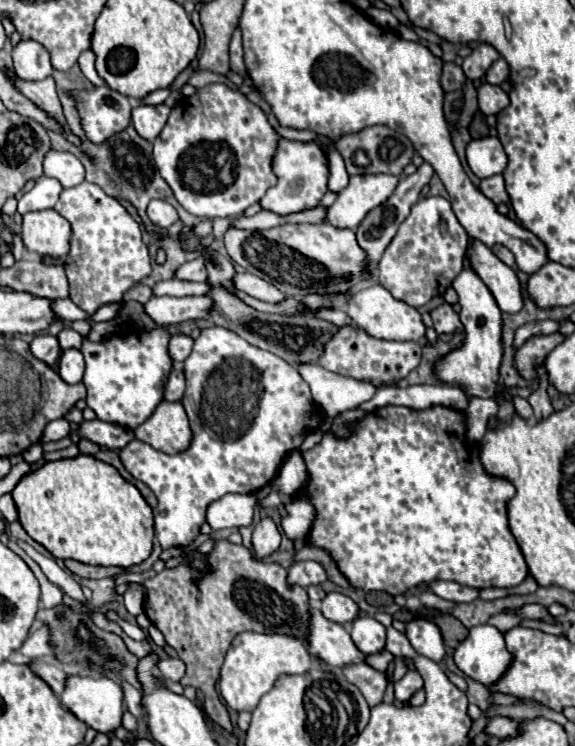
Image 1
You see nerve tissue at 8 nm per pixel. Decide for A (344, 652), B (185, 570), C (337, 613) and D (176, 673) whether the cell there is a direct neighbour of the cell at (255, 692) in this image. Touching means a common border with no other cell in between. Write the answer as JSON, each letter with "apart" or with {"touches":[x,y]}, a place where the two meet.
{"A":{"touches":[309,651]},"B":{"touches":[229,648]},"C":"apart","D":"apart"}

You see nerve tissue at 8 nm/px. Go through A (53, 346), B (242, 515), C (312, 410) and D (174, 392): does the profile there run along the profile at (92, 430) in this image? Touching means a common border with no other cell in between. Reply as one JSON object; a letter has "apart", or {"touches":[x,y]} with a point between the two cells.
{"A":"apart","B":"apart","C":{"touches":[127,444]},"D":"apart"}

